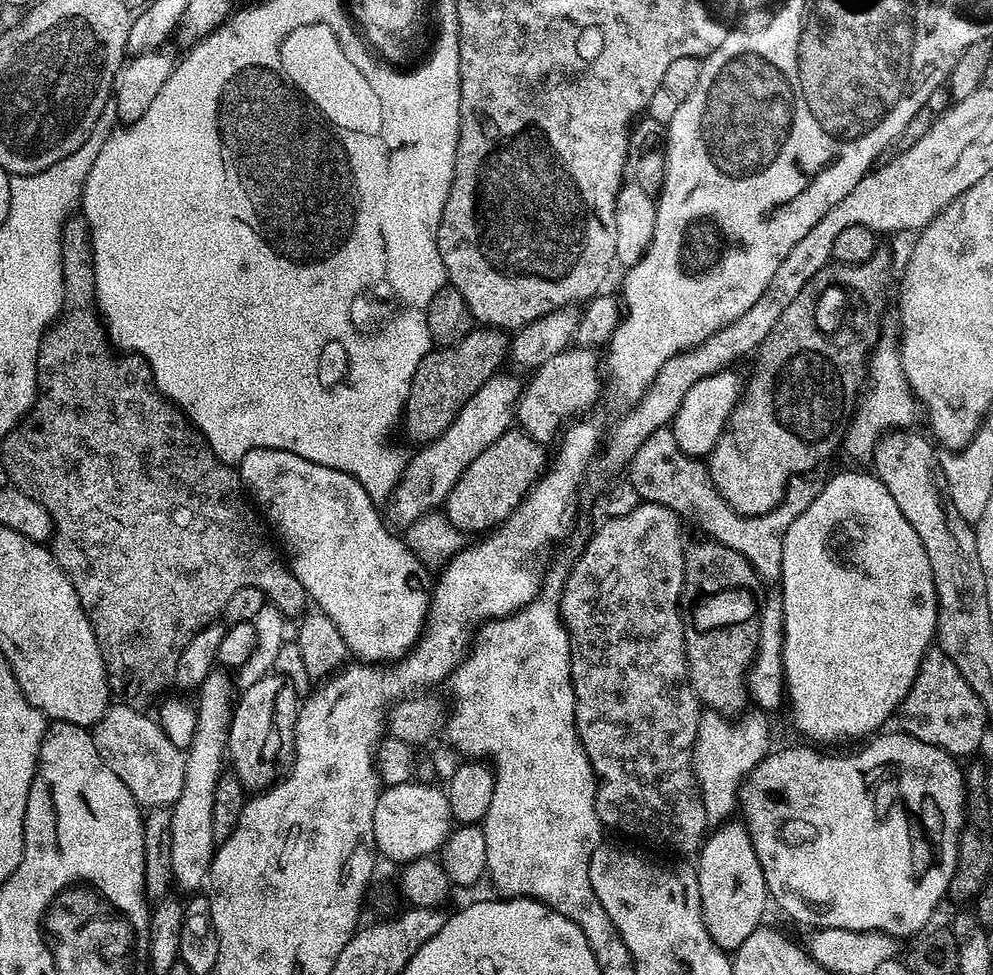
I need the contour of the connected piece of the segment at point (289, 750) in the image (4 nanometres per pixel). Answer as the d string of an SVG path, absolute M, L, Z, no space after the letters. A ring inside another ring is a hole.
M269 674L254 683L249 689L241 691L232 709L232 720L228 723L227 759L231 771L244 783L245 789L263 790L271 788L277 780L287 773L296 750L296 713L298 697L294 694L294 686L286 682L286 678Z

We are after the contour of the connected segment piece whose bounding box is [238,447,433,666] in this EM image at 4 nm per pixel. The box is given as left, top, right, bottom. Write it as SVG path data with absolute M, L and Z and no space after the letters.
M255 447L254 450L247 451L240 459L238 471L241 483L247 488L249 495L254 496L255 505L262 508L269 524L278 536L283 546L281 546L281 549L285 559L290 565L292 573L298 578L298 582L302 582L302 586L308 591L309 601L319 611L325 612L334 622L334 626L338 626L338 634L342 634L349 653L357 661L377 666L388 666L397 660L401 660L407 652L410 652L413 646L419 642L420 635L424 632L424 624L428 621L428 607L432 605L433 589L430 587L430 580L428 584L429 569L420 556L413 552L401 537L399 539L385 528L384 522L376 510L375 501L371 500L369 495L366 494L366 490L361 483L344 471L319 466L319 464L292 454L290 451L270 450L262 447Z

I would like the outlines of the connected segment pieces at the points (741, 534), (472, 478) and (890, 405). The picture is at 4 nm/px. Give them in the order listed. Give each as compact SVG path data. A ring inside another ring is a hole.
M671 427L654 430L646 438L633 460L627 464L626 473L627 483L638 490L641 501L666 506L685 521L693 520L708 535L705 537L713 538L715 543L730 546L730 550L742 554L742 558L754 566L764 582L779 581L782 574L782 542L786 538L786 530L790 530L794 518L802 515L810 502L814 502L818 491L818 484L812 478L797 478L789 484L783 502L773 512L761 516L743 516L722 498L712 481L709 465L703 459L687 456L681 450Z
M509 430L502 434L501 438L483 450L478 458L466 467L465 473L455 482L453 489L450 490L447 499L442 505L449 522L453 524L462 534L468 532L480 532L487 534L497 526L503 524L505 518L510 515L532 489L537 481L546 472L546 462L544 466L545 445L539 444L537 440L532 440L526 433L519 430Z
M885 323L879 340L866 360L866 383L856 401L856 413L852 416L848 433L844 435L843 455L848 455L852 460L871 461L876 444L887 432L915 429L919 416L921 419L922 405L913 394L910 382L902 370L900 333L895 323Z

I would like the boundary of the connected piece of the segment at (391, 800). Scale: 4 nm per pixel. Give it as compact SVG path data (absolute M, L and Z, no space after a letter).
M417 782L399 784L393 788L385 787L378 798L378 806L374 806L374 838L376 850L381 857L399 862L411 862L423 856L432 856L439 853L444 847L449 832L453 831L454 821L452 810L448 805L448 793L443 787L431 792Z

